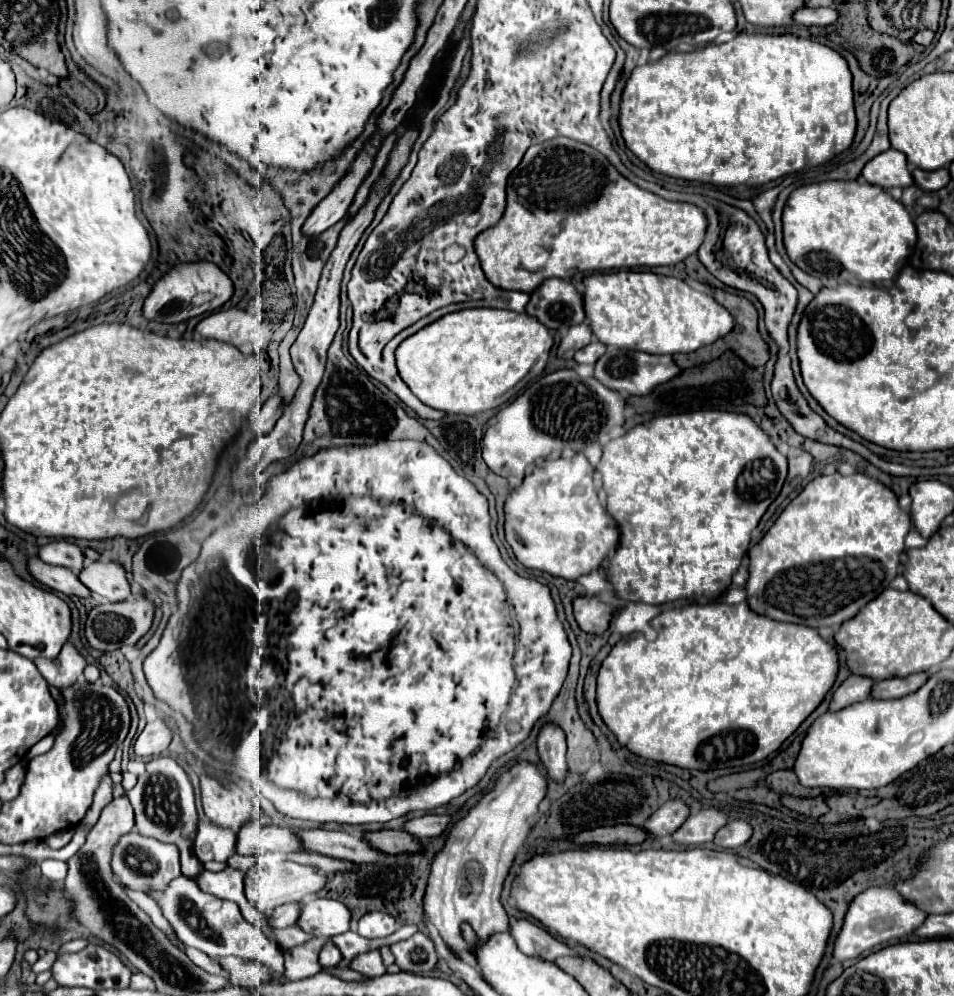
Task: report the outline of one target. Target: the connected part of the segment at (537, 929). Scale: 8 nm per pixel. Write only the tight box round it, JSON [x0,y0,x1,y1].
[511,920,579,962]

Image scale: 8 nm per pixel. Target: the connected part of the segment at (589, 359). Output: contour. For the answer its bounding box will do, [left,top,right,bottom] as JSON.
[575,340,607,366]

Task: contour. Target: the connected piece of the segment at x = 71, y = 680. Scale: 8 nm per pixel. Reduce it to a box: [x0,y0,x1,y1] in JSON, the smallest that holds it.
[33,642,87,688]

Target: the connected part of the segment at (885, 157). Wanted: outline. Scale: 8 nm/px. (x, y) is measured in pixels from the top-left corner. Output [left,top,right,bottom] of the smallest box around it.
[861,150,913,188]

